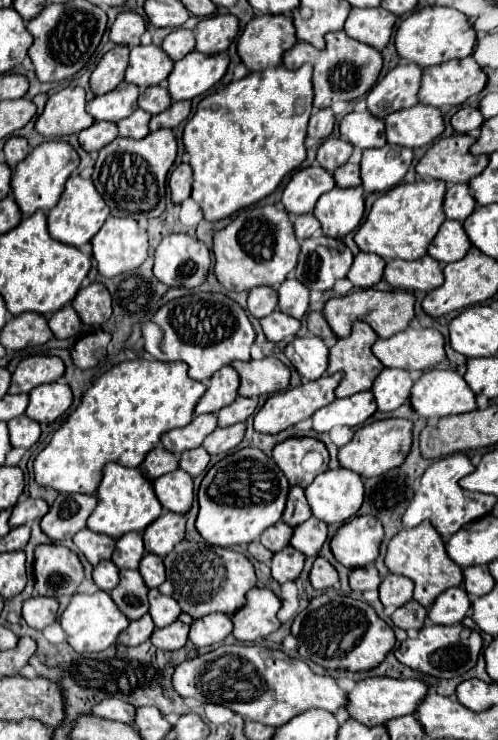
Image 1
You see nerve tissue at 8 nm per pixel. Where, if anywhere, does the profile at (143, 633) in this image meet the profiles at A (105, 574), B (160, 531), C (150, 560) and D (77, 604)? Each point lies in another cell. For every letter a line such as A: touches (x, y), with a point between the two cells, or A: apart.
A: apart
B: apart
C: apart
D: touches (122, 631)

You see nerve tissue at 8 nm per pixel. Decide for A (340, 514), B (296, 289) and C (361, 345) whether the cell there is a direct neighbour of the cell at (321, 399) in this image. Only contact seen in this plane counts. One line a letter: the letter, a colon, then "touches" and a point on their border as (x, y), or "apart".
A: apart
B: apart
C: touches (338, 382)

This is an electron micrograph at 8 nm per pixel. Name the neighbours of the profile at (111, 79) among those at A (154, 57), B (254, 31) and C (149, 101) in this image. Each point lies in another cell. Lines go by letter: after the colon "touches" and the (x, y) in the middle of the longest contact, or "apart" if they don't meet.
A: touches (127, 64)
B: apart
C: apart

